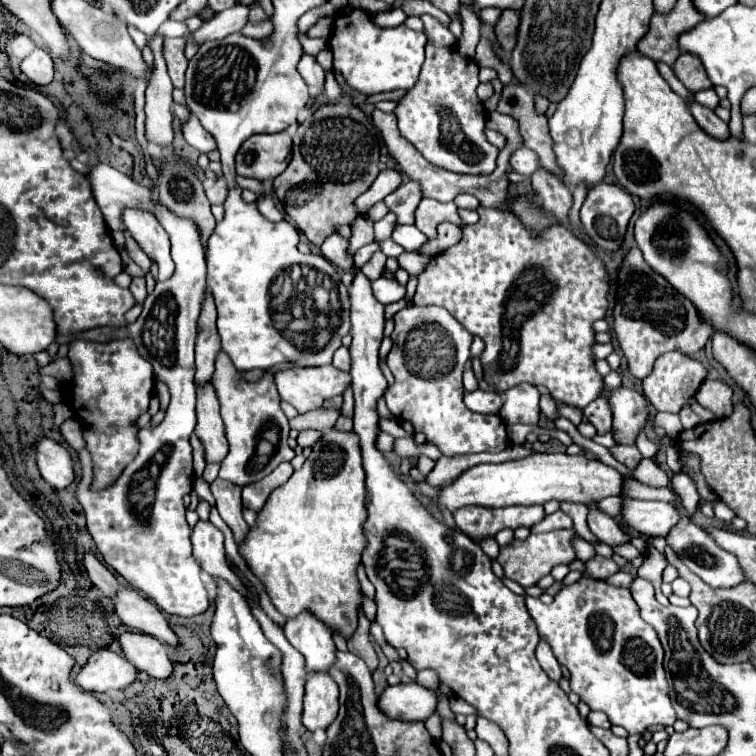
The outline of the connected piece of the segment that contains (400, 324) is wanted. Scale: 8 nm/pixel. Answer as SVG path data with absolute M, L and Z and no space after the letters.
M411 307L401 309L393 315L395 329L393 329L393 349L389 351L387 365L395 377L395 385L385 391L385 401L389 411L399 421L411 421L415 433L423 433L427 443L435 445L443 455L463 455L463 453L499 453L509 447L507 425L497 415L479 415L469 411L463 405L463 369L469 361L469 347L473 335L443 307Z

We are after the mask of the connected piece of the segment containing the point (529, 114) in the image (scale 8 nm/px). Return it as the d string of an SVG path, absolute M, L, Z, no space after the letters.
M509 83L503 87L499 105L499 113L511 115L519 123L519 133L523 137L523 145L533 149L539 157L539 163L559 175L559 167L555 163L555 155L551 149L551 137L549 137L549 127L547 127L547 115L539 113L535 109L535 97L519 83Z

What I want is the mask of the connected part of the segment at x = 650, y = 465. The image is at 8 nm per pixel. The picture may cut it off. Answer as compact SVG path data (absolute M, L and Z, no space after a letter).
M643 459L643 463L639 463L635 467L633 475L635 475L637 481L641 481L649 487L667 487L667 481L669 481L667 473L661 471L651 459Z

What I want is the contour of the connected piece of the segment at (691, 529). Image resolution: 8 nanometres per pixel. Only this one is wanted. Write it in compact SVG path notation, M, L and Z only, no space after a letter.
M679 509L679 523L667 533L665 539L667 539L667 545L673 549L673 553L679 557L679 561L683 565L687 565L687 569L691 569L691 573L699 575L707 585L731 587L731 585L739 585L745 581L735 555L731 555L731 553L723 551L719 545L715 545L711 541L711 537L701 527L697 527L681 509Z

